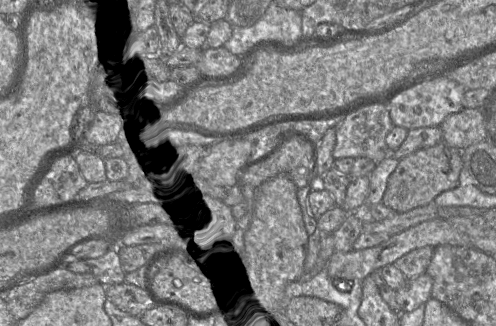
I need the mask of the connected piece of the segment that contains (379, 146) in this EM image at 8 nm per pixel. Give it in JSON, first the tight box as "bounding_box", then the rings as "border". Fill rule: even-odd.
{"bounding_box":[333,105,393,164],"border":[[[369,105],[341,118],[335,127],[336,143],[333,150],[334,159],[366,157],[375,164],[379,164],[391,155],[385,140],[393,127],[388,105]]]}

